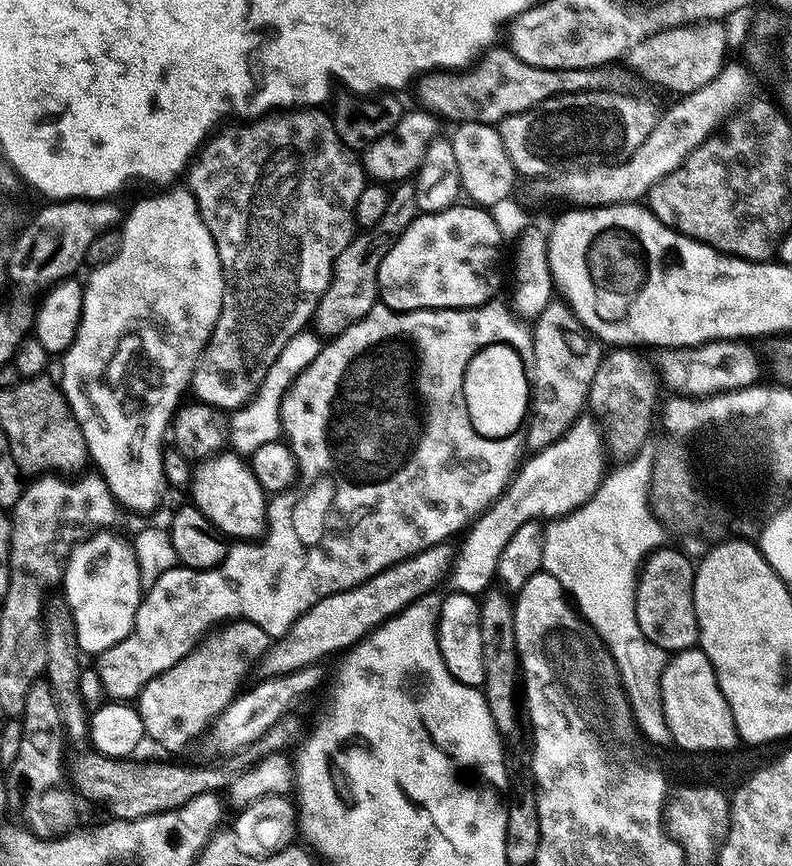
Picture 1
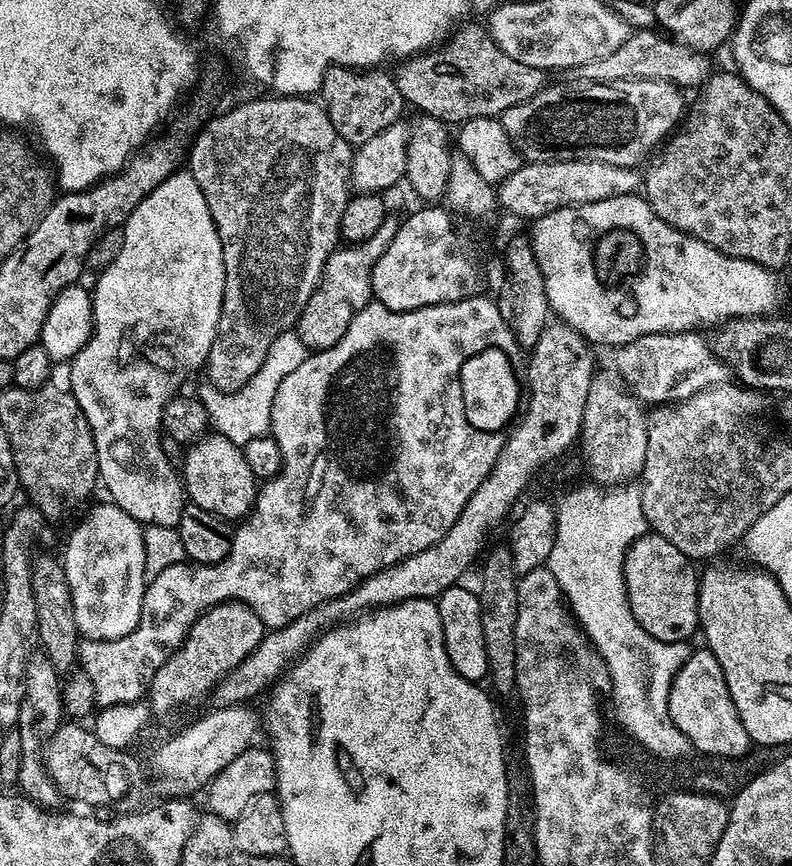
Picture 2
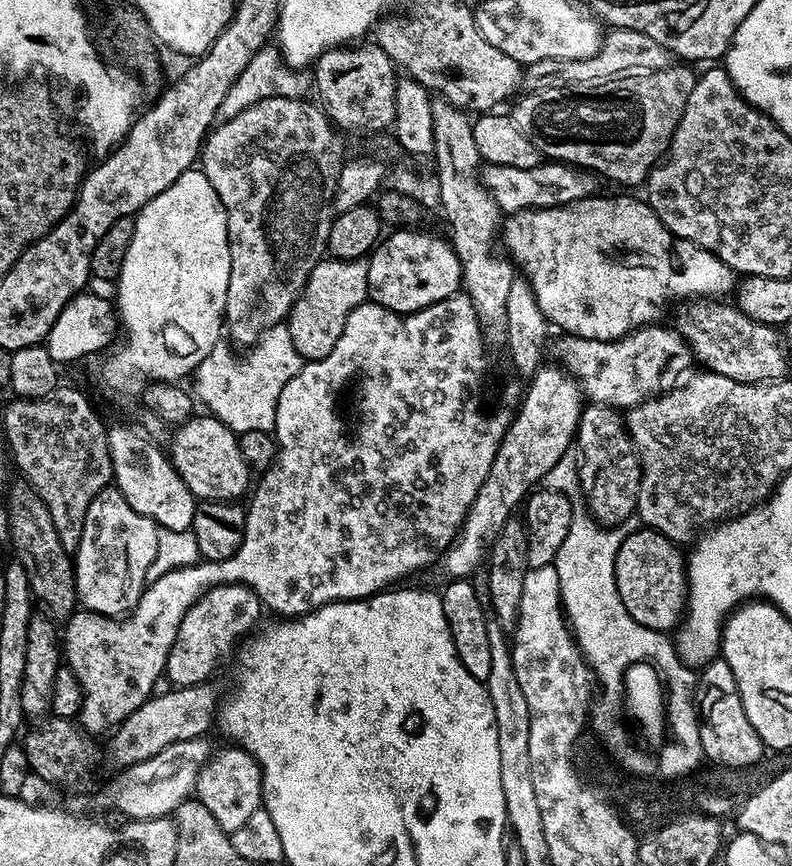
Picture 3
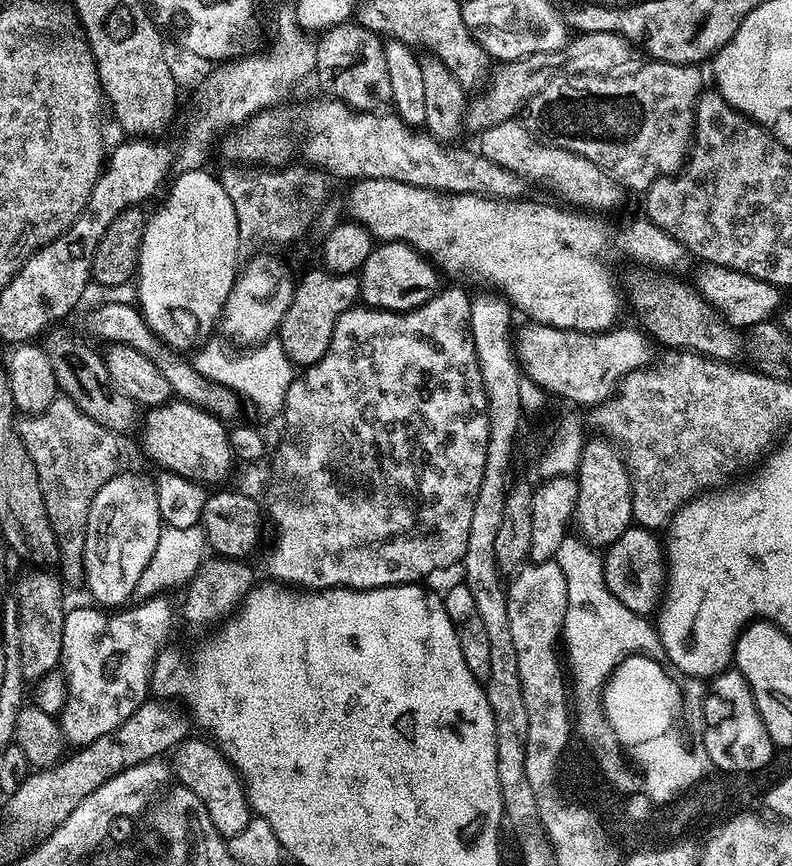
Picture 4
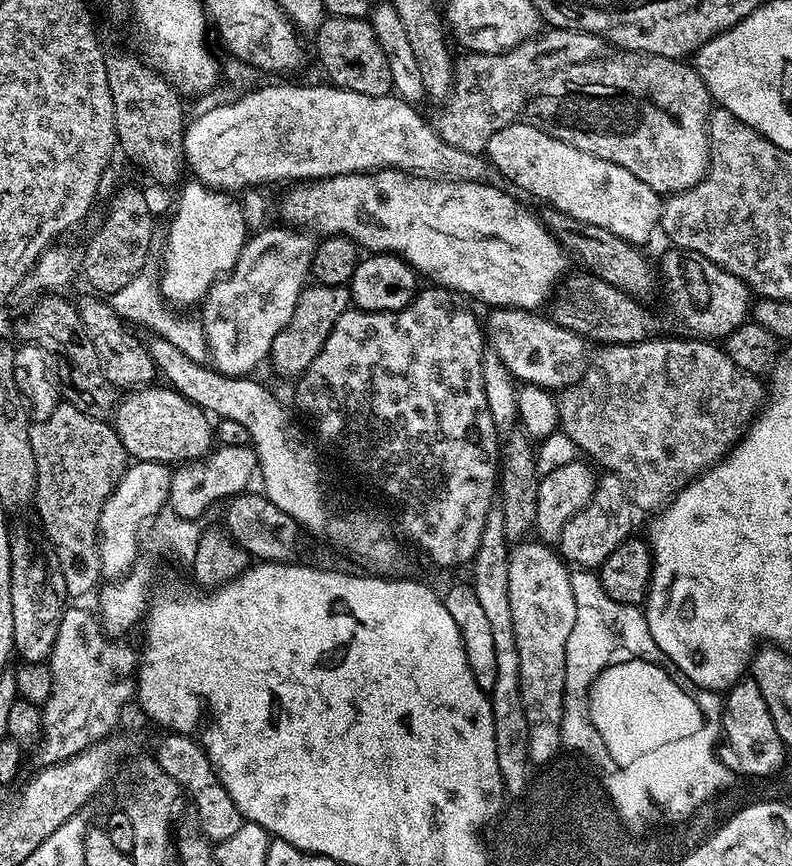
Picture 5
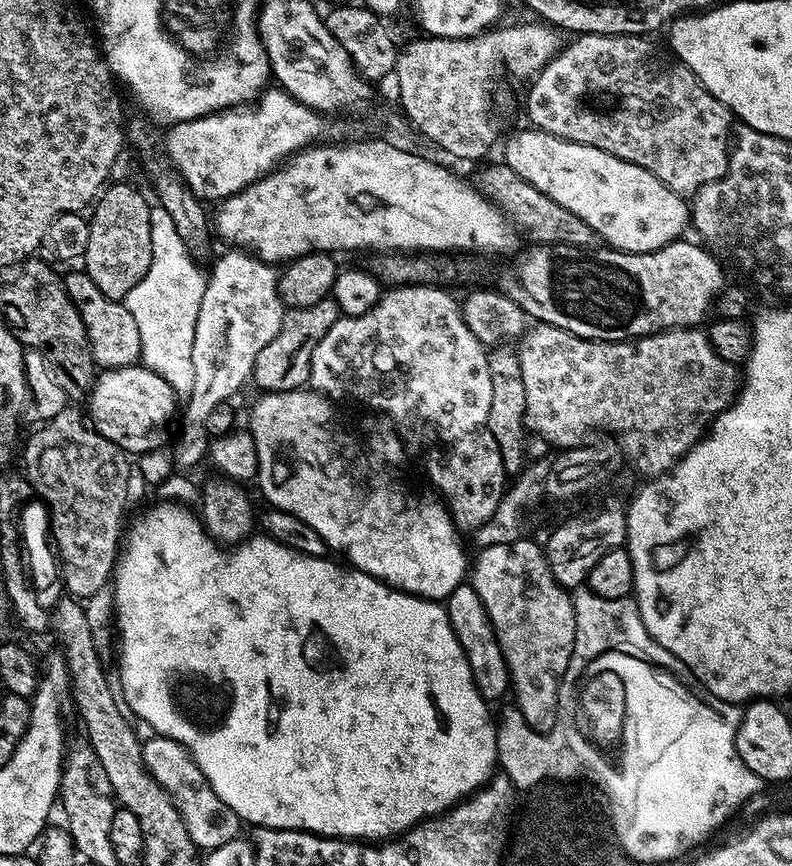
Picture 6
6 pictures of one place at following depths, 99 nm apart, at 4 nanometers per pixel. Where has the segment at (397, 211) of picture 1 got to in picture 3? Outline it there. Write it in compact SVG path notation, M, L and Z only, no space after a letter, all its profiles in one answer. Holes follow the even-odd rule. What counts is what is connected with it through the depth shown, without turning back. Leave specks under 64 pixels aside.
M325 258L310 270L310 278L300 292L300 297L289 310L286 323L290 330L290 338L294 342L294 350L298 350L301 361L311 362L326 358L338 338L342 338L342 330L346 326L346 318L360 304L369 299L368 294L368 262L362 260L334 260Z

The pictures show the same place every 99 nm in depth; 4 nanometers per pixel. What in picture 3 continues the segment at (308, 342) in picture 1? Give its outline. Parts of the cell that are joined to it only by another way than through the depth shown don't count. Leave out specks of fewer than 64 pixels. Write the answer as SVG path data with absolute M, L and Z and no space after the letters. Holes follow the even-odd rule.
M281 322L270 326L260 336L255 344L247 349L248 352L239 360L233 349L227 343L221 342L202 358L196 368L194 379L194 396L197 401L205 404L207 411L212 414L222 414L227 428L234 433L246 430L262 430L272 432L276 426L276 407L282 394L282 386L294 378L302 367L298 350L294 350L294 342L290 338L287 323Z

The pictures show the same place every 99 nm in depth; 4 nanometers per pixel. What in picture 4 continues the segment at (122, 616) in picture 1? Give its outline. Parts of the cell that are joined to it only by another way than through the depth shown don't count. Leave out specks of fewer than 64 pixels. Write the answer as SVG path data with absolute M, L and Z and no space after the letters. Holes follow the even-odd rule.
M118 472L91 502L84 551L85 585L103 607L116 608L133 597L140 574L154 554L164 525L157 492L154 478Z

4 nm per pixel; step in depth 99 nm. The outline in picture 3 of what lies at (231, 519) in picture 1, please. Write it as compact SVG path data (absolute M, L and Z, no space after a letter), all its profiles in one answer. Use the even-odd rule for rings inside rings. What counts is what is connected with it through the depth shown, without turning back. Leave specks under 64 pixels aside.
M212 414L193 415L192 419L179 425L170 436L170 459L176 472L197 501L222 500L236 502L250 488L248 463L242 458L237 433L227 428L223 419Z

